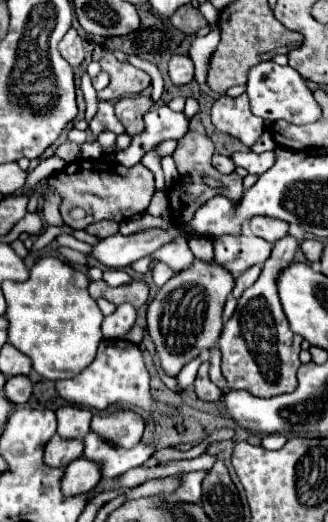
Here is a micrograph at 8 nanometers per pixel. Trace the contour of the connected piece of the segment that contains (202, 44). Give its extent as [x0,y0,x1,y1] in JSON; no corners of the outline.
[189,22,219,87]

